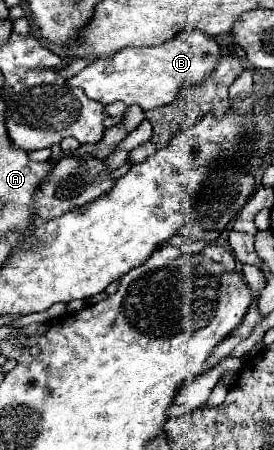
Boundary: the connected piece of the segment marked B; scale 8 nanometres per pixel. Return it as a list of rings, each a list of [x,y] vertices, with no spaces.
[[[187,32],[161,46],[121,48],[111,56],[111,60],[101,58],[91,62],[87,68],[69,78],[67,84],[81,88],[87,98],[105,106],[121,100],[127,106],[139,104],[143,110],[153,110],[171,104],[179,96],[183,84],[201,84],[201,80],[213,72],[217,60],[221,58],[219,52],[219,44],[211,36],[203,32]]]

